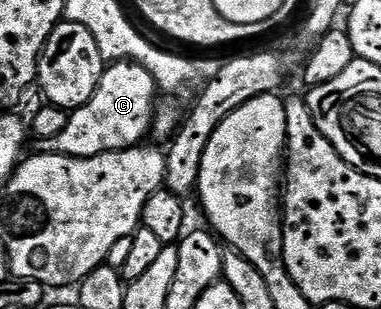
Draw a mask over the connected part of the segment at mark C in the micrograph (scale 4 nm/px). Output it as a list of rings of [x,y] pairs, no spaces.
[[[118,60],[110,63],[101,76],[101,84],[97,92],[81,108],[74,108],[69,112],[69,121],[59,134],[55,134],[51,141],[52,151],[59,156],[78,156],[79,158],[91,158],[104,152],[118,152],[124,148],[135,148],[142,143],[146,135],[150,135],[153,126],[153,117],[156,116],[159,107],[157,100],[159,85],[154,76],[141,64],[134,60]]]

